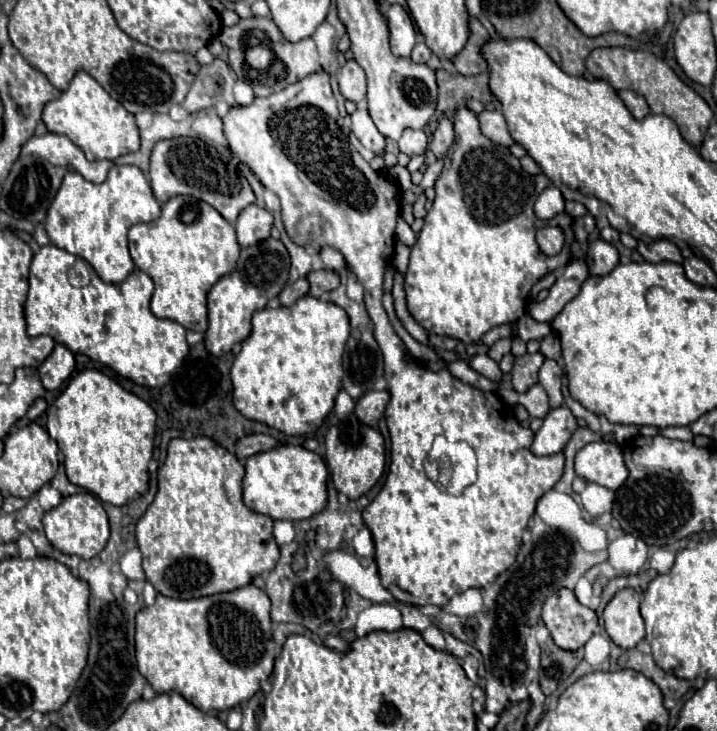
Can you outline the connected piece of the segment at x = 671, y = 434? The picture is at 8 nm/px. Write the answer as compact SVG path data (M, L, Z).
M688 426L686 427L667 427L660 430L660 435L669 439L676 439L681 441L692 441L694 434Z

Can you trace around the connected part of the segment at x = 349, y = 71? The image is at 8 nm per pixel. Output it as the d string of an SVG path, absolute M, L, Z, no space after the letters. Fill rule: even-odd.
M347 60L347 64L339 72L339 90L341 94L355 102L361 104L367 94L367 84L365 84L365 72L355 60Z

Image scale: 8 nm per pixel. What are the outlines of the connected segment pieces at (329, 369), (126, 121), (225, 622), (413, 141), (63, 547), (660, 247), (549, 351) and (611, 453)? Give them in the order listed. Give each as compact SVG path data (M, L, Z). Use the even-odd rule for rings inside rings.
M303 296L301 300L297 300L293 306L289 308L265 308L265 310L259 310L253 314L253 322L251 322L251 334L243 340L243 348L241 352L237 354L233 366L231 366L231 382L233 382L233 404L235 408L249 420L255 420L255 422L263 422L271 428L277 428L281 432L285 432L287 436L305 436L305 434L313 434L321 424L323 420L327 418L327 414L331 412L333 404L335 404L335 396L339 394L341 390L341 376L343 376L343 368L341 368L341 358L343 358L343 350L345 350L345 342L349 338L349 318L345 314L343 308L339 308L337 304L333 302L323 302L323 300L317 300L313 296Z
M79 70L69 88L43 108L41 120L53 134L63 134L77 144L89 160L115 160L139 148L139 130L133 114L125 112L87 72Z
M253 584L197 600L175 600L157 594L153 606L137 612L135 658L139 672L157 694L171 690L179 692L187 702L203 712L221 712L239 706L241 702L249 700L259 690L259 682L269 678L273 672L275 644L271 638L269 596L265 596L265 592Z
M405 130L399 140L399 150L407 156L425 154L427 150L427 136L423 130Z
M87 492L63 498L63 502L57 508L45 512L43 526L45 526L47 540L51 542L53 548L57 548L63 554L75 554L75 556L85 558L85 560L97 556L109 540L107 514L105 514L103 506Z
M657 240L653 244L645 244L645 242L639 242L637 250L641 252L641 256L647 260L647 262L653 262L653 264L659 264L659 262L683 262L683 254L681 250L669 242L669 240Z
M549 334L547 338L541 340L541 354L547 356L547 358L557 360L559 364L563 364L563 358L561 358L561 346L559 346L559 340L557 340L555 334Z
M605 440L591 442L577 452L575 472L587 482L601 484L609 490L617 490L629 476L619 446Z

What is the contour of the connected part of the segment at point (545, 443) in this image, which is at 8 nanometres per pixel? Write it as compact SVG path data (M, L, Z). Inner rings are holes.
M559 406L547 414L541 430L535 434L531 452L537 456L557 454L565 448L571 434L577 430L577 418L567 406Z

